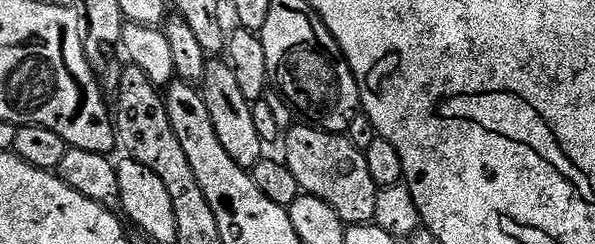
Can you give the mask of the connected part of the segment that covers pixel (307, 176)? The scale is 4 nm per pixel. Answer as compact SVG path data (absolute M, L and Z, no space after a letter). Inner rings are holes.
M311 125L303 126L289 127L282 139L282 144L284 143L282 159L290 174L297 179L299 190L305 195L320 198L326 205L330 205L345 225L371 224L375 217L375 199L378 188L374 185L374 177L370 177L370 169L366 169L364 152L358 150L343 134L322 131Z

